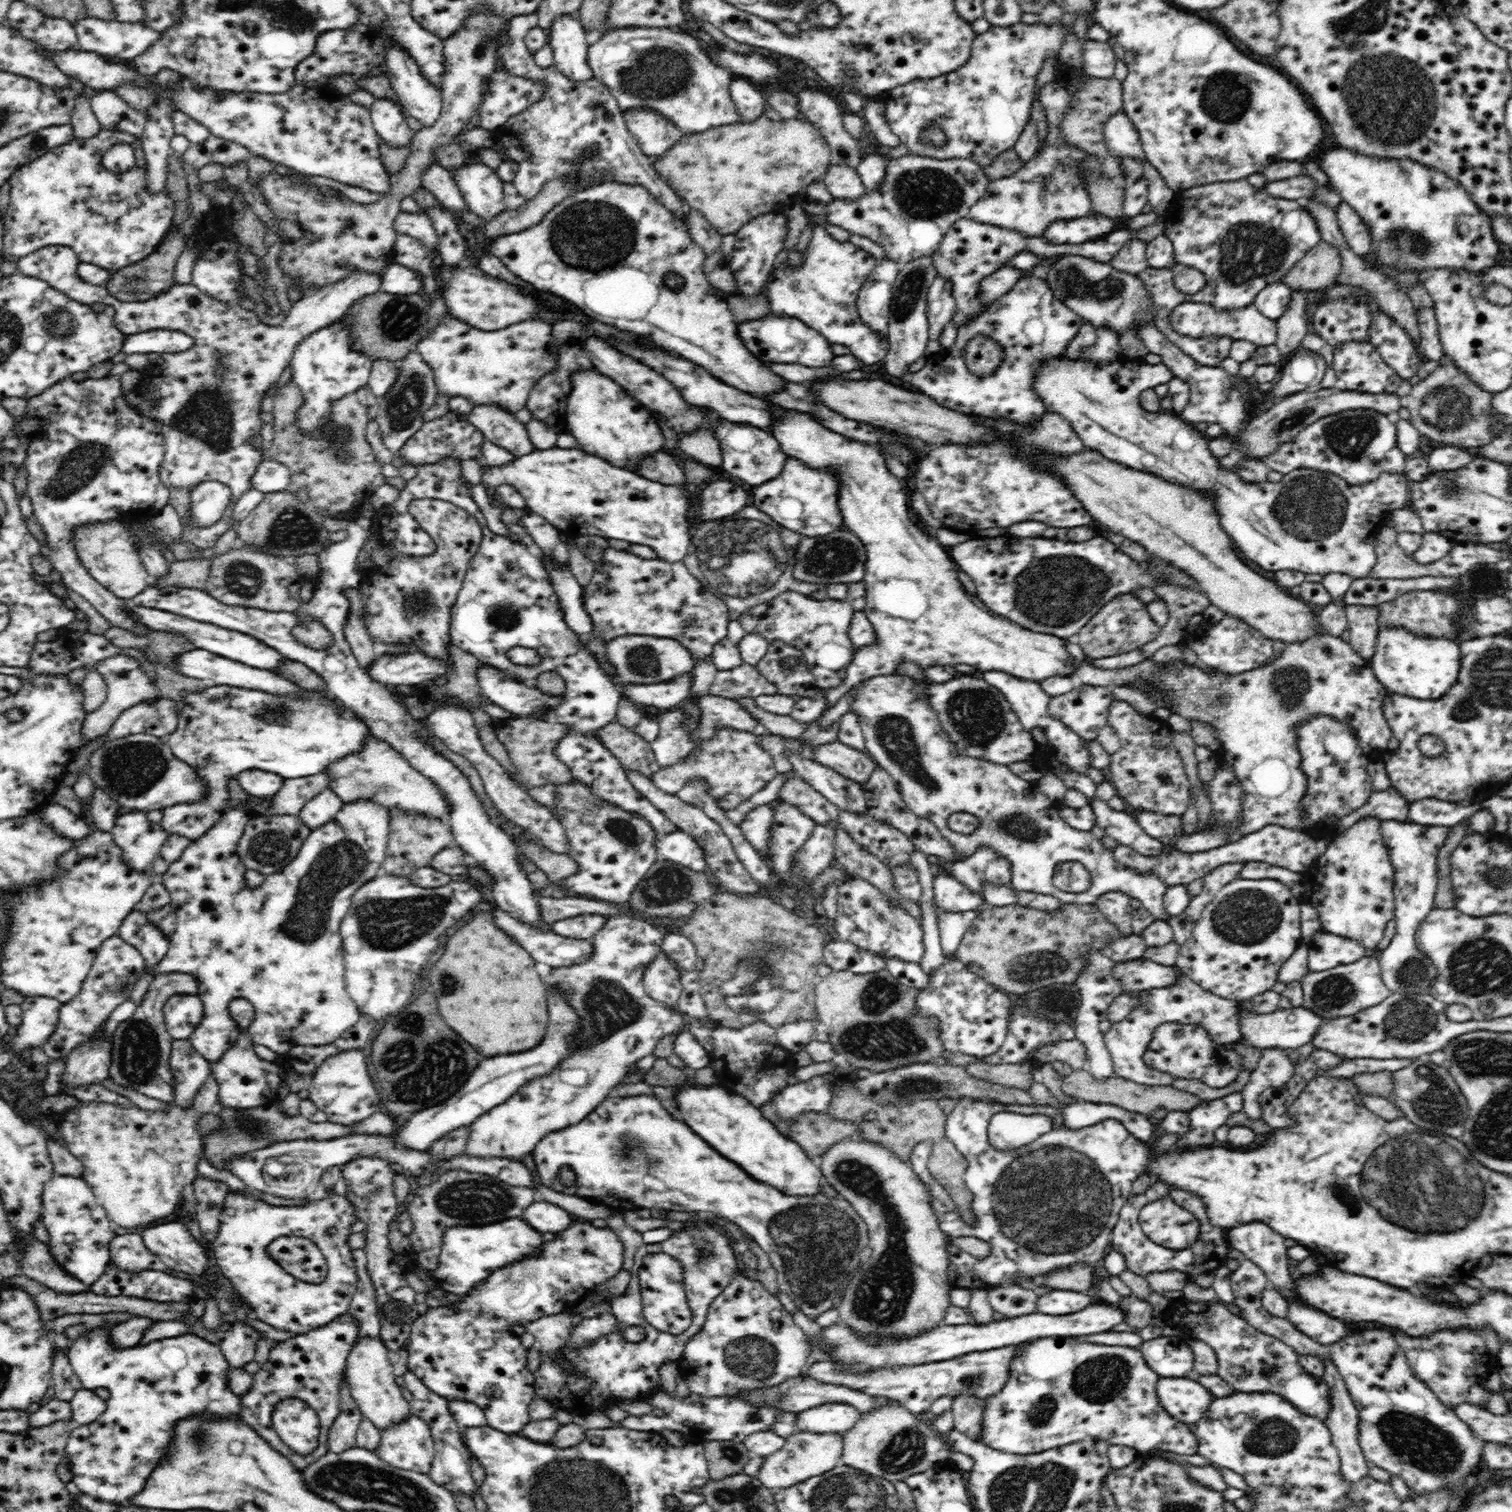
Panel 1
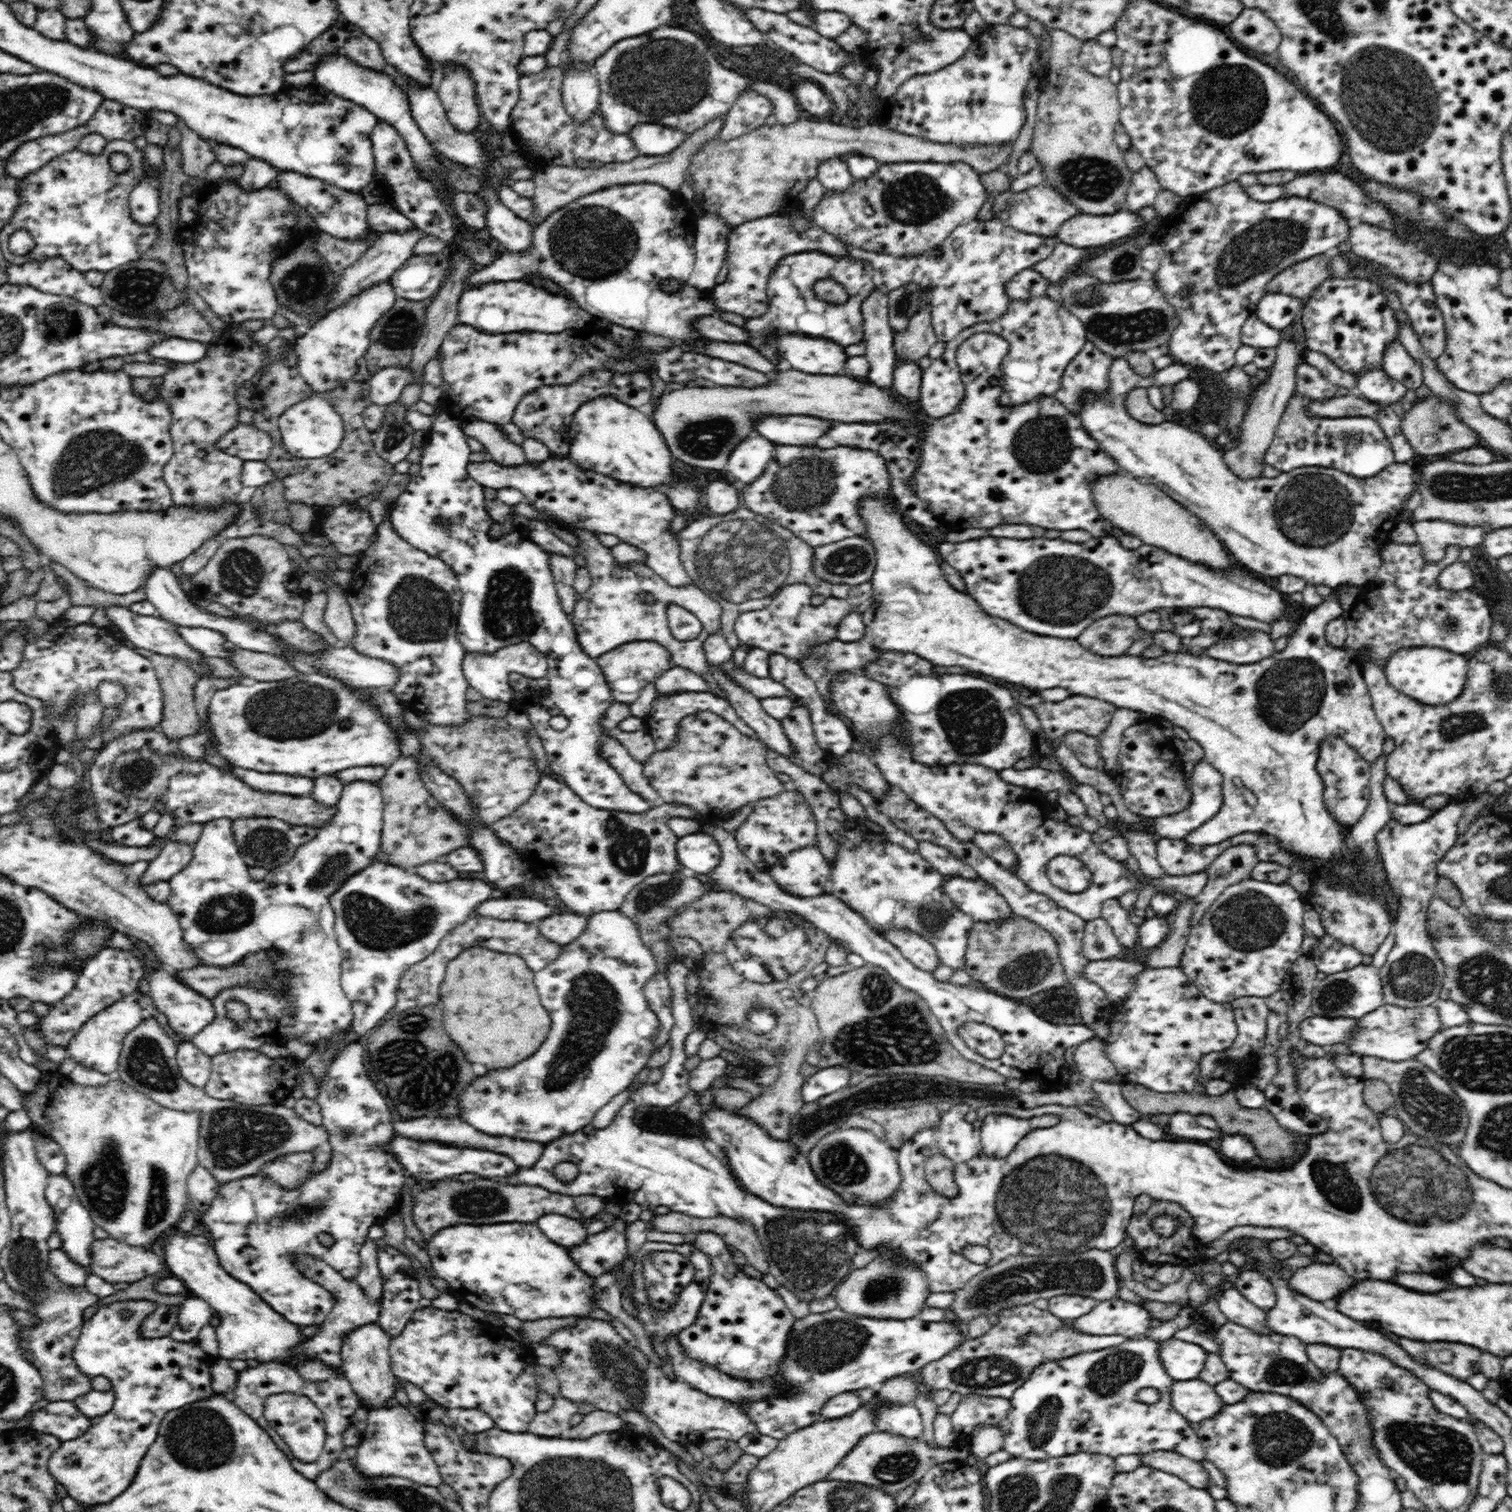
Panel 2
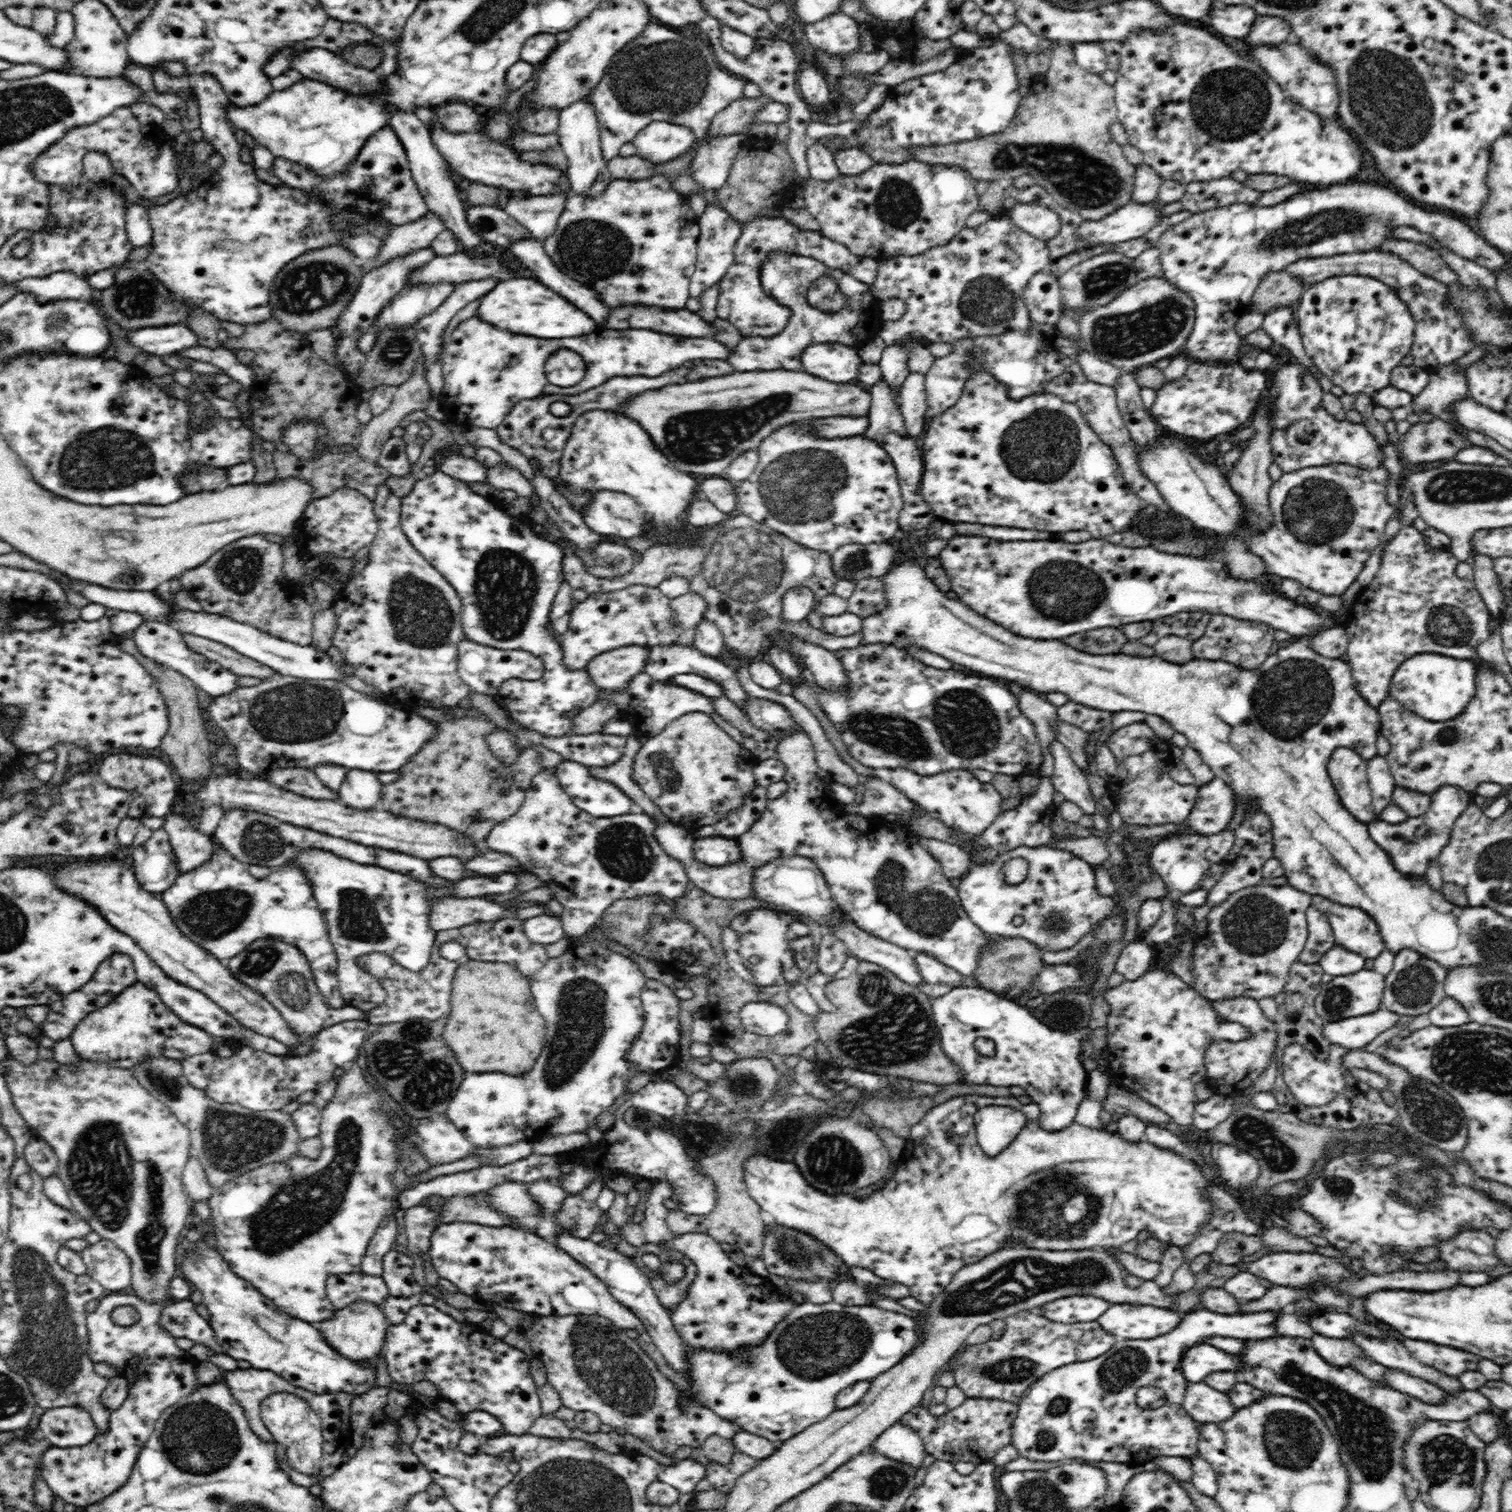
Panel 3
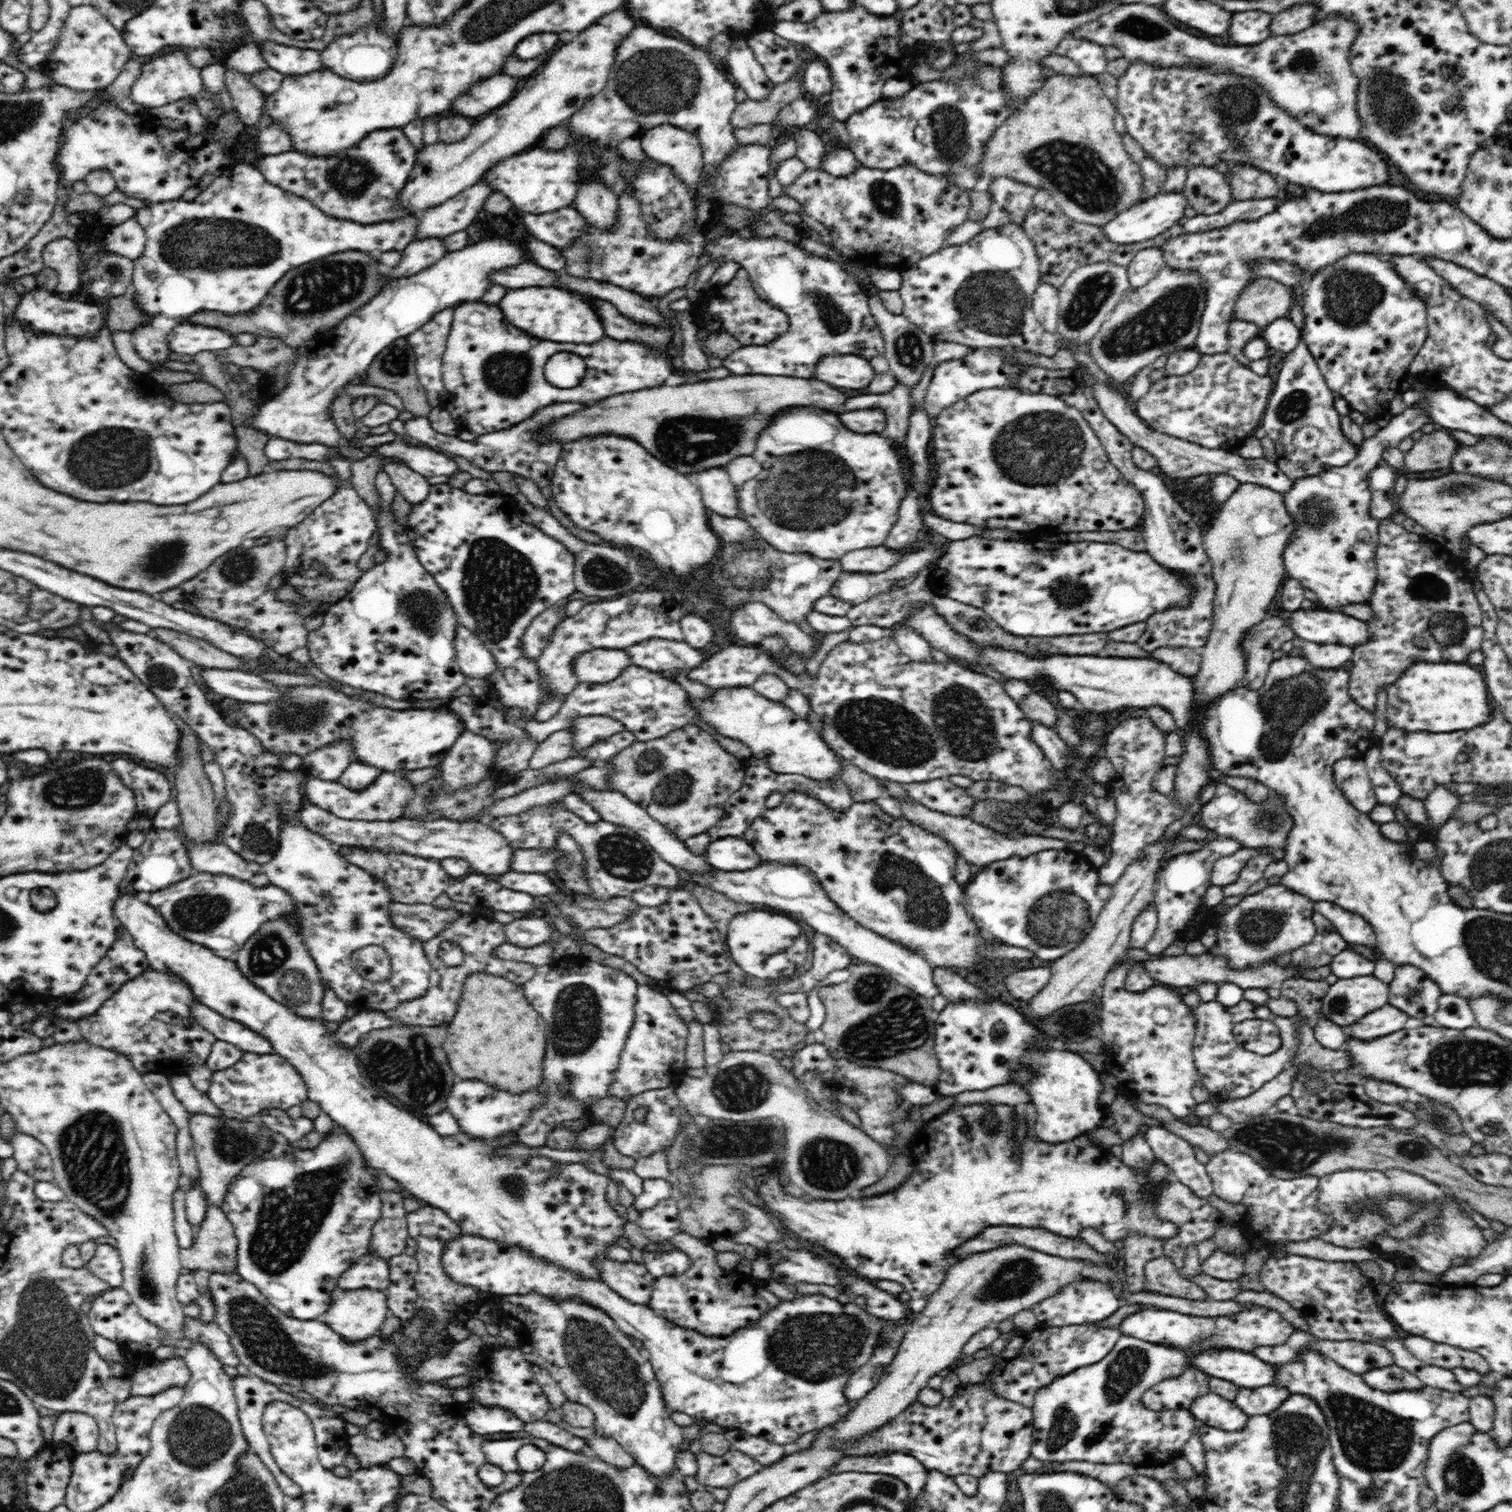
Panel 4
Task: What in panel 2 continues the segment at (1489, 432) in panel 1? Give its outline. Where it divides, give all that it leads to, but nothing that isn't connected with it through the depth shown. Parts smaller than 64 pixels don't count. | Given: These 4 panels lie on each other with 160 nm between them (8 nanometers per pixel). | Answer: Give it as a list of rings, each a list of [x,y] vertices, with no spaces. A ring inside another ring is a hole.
[[[1431,395],[1428,399],[1419,400],[1401,419],[1401,428],[1406,441],[1411,445],[1413,452],[1432,456],[1432,454],[1452,454],[1462,448],[1479,447],[1483,443],[1474,430],[1466,427],[1456,417],[1456,407],[1452,407],[1446,401],[1440,401],[1440,397]]]

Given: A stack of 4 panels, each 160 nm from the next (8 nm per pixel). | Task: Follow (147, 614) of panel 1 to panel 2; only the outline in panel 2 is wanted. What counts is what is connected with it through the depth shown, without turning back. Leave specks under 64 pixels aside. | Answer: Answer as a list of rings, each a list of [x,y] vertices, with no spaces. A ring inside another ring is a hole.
[[[177,627],[177,631],[194,650],[198,649],[206,657],[226,658],[233,647],[226,637],[208,628]]]

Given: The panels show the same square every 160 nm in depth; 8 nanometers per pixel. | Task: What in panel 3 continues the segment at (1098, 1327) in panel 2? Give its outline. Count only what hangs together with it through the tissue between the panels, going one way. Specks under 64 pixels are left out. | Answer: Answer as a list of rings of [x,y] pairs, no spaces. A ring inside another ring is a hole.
[[[1113,1304],[1100,1317],[1100,1326],[1120,1340],[1144,1340],[1168,1334],[1182,1320],[1181,1313],[1155,1306]]]

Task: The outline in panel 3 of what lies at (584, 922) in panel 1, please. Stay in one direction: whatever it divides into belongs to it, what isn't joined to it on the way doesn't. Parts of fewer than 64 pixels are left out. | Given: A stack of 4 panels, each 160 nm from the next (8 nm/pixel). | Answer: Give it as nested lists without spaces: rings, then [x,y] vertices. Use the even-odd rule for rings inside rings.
[[[546,913],[523,921],[523,932],[529,942],[548,945],[565,938],[560,918]]]

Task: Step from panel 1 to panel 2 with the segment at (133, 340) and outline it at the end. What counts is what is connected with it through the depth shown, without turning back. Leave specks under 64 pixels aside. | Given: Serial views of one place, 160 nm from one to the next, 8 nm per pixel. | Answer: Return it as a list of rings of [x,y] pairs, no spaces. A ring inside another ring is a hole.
[[[170,337],[153,346],[149,354],[155,358],[166,358],[166,360],[177,363],[197,363],[207,357],[208,349],[203,342]]]

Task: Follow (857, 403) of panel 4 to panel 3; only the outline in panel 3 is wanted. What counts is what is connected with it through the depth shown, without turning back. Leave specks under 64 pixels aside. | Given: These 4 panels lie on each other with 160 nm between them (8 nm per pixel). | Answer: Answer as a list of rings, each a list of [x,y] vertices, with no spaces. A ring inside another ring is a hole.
[[[890,345],[884,349],[882,353],[881,361],[879,362],[884,383],[892,389],[892,393],[899,394],[902,383],[906,380],[906,377],[911,373],[906,367],[906,354],[908,349],[906,345],[900,347],[900,345]]]

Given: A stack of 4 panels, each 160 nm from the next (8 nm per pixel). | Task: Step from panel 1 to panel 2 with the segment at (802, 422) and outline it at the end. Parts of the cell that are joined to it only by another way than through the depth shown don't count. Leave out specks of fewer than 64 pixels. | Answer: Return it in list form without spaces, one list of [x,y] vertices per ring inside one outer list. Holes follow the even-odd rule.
[[[870,497],[859,505],[859,513],[867,526],[866,538],[872,541],[877,559],[870,582],[873,601],[861,613],[865,626],[864,636],[854,643],[832,638],[810,648],[802,658],[797,659],[806,676],[816,684],[829,712],[835,712],[831,702],[830,680],[836,672],[847,670],[860,673],[860,668],[866,666],[872,658],[884,650],[892,650],[917,654],[935,666],[964,666],[970,672],[980,672],[984,676],[1000,678],[1000,682],[1038,692],[1062,687],[1071,696],[1096,698],[1117,709],[1138,711],[1147,718],[1170,721],[1174,726],[1186,730],[1189,738],[1200,744],[1204,749],[1204,760],[1223,776],[1223,803],[1219,813],[1185,836],[1186,842],[1192,845],[1231,843],[1233,837],[1240,833],[1268,834],[1276,838],[1276,843],[1284,853],[1290,853],[1296,861],[1306,861],[1310,865],[1308,870],[1303,870],[1310,876],[1310,882],[1319,874],[1318,877],[1323,878],[1332,888],[1348,889],[1380,899],[1391,915],[1393,929],[1396,928],[1396,920],[1400,916],[1398,895],[1394,895],[1387,878],[1371,882],[1367,880],[1367,874],[1361,872],[1365,858],[1361,850],[1349,840],[1349,827],[1338,822],[1328,812],[1323,797],[1324,781],[1317,771],[1319,750],[1323,740],[1328,737],[1342,738],[1369,763],[1383,757],[1382,744],[1387,738],[1373,709],[1363,668],[1356,655],[1350,649],[1328,645],[1325,639],[1327,622],[1342,617],[1346,611],[1340,599],[1350,584],[1333,589],[1328,597],[1309,611],[1283,650],[1276,650],[1268,658],[1254,664],[1234,664],[1206,654],[1195,656],[1188,652],[1166,653],[1150,659],[1132,656],[1127,652],[1116,657],[1102,658],[1082,648],[1077,640],[1029,633],[1011,622],[985,613],[970,595],[954,589],[946,581],[938,566],[940,558],[936,552],[910,532],[902,521],[902,514],[894,505]]]

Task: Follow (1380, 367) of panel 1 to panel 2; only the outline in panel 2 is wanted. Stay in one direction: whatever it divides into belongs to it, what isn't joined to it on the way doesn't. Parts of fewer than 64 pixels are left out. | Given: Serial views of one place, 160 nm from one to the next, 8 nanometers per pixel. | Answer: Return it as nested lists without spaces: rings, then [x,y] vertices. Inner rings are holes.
[[[1383,369],[1366,371],[1356,377],[1356,392],[1377,405],[1391,405],[1406,396],[1406,385],[1390,378]]]

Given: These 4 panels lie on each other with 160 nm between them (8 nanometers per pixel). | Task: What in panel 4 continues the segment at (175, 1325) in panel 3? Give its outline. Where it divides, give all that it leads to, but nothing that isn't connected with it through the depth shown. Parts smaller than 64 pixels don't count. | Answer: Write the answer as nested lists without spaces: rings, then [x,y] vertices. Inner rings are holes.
[[[187,1318],[183,1334],[186,1339],[197,1338],[205,1342],[223,1365],[236,1367],[241,1363],[234,1352],[229,1336],[216,1323],[202,1323],[198,1318]]]

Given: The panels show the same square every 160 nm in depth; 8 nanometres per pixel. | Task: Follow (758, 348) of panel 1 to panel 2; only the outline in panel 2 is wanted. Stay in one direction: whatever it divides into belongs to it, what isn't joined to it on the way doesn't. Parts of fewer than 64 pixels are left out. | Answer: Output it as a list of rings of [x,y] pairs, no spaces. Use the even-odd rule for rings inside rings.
[[[706,315],[692,320],[692,327],[700,332],[700,336],[708,340],[718,340],[718,342],[750,342],[746,331],[741,326],[724,322],[718,315]],[[792,333],[772,341],[794,370],[806,374],[846,374],[844,364],[848,356],[837,342]]]

